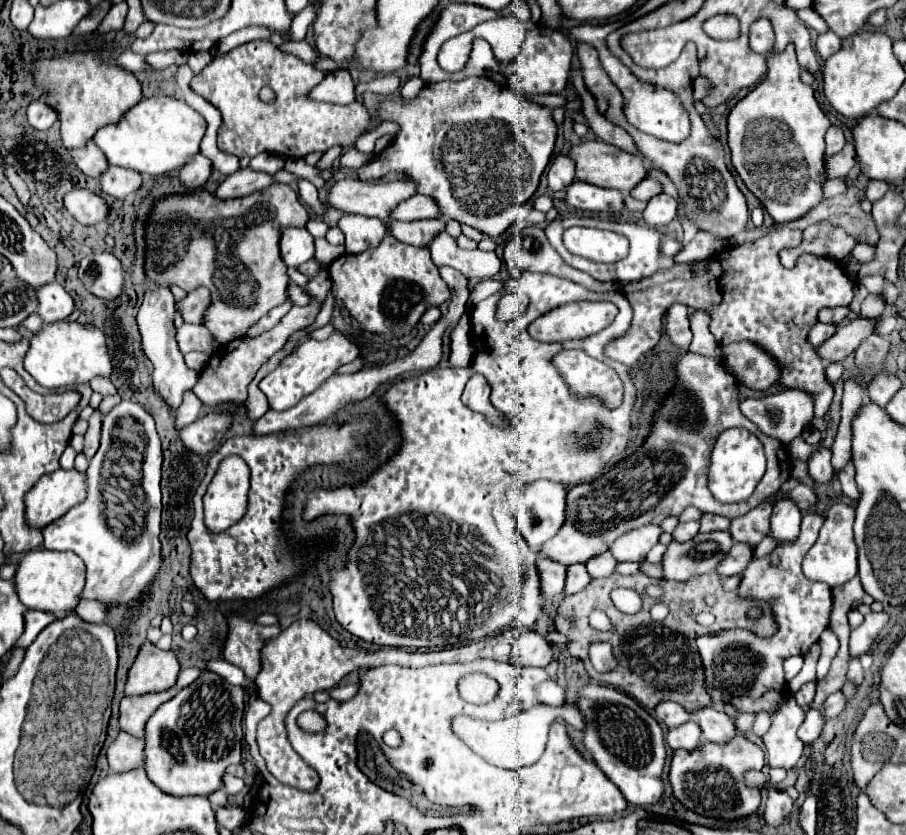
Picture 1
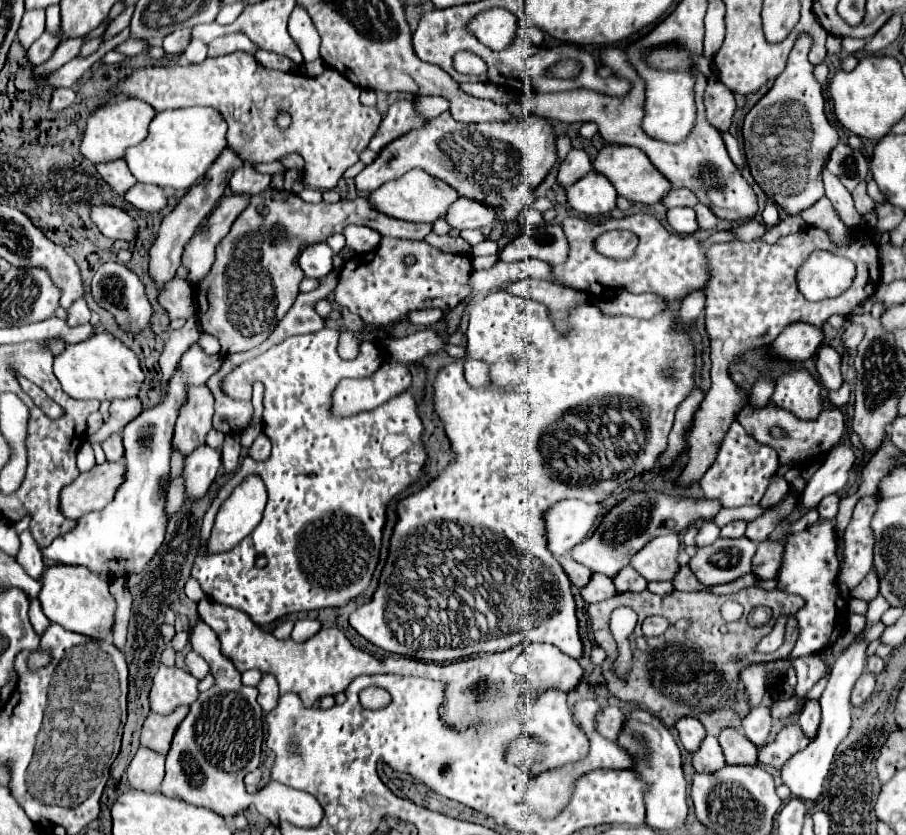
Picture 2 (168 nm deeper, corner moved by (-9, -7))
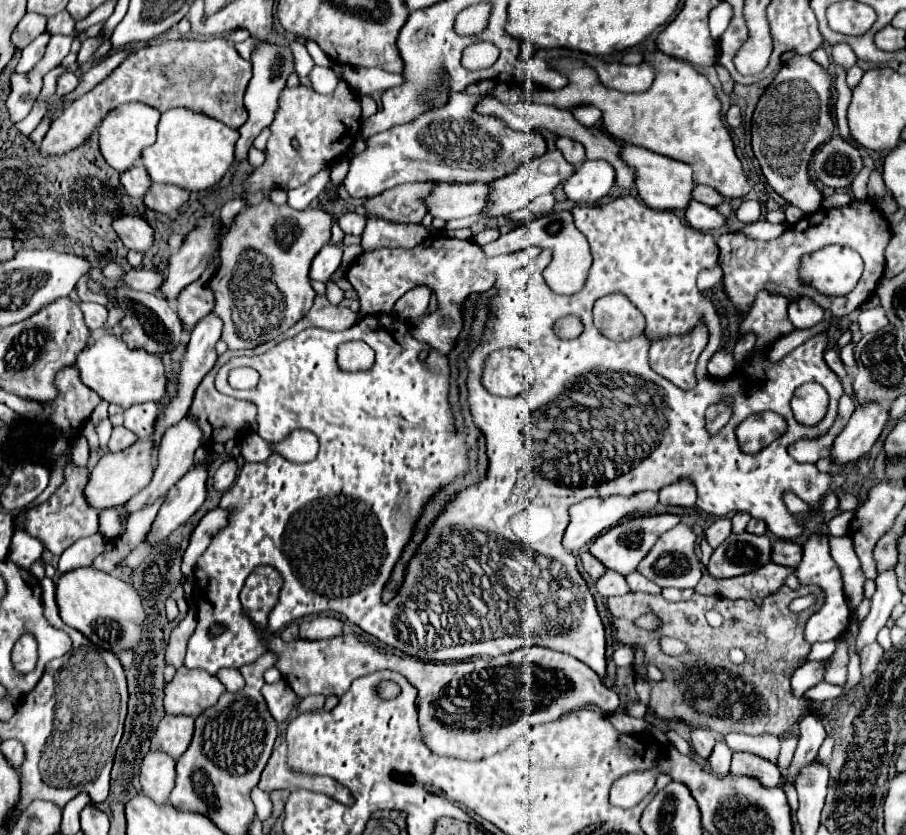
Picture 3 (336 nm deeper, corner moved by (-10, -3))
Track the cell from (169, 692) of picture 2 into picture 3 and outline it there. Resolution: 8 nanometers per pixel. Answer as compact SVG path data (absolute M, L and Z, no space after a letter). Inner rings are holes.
M181 667L165 687L165 713L199 717L219 701L221 693L225 687L215 675Z

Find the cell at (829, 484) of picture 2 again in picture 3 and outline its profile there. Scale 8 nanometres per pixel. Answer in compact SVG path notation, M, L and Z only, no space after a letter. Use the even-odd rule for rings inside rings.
M877 401L859 405L841 435L835 439L831 459L837 465L851 465L865 457L871 451L873 443L879 439L887 419L889 405Z

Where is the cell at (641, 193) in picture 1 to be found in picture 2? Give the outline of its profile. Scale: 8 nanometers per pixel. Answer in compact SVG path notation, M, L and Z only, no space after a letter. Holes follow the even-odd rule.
M670 189L666 193L666 197L662 199L662 205L668 209L670 207L694 207L696 203L698 203L698 199L688 189Z

